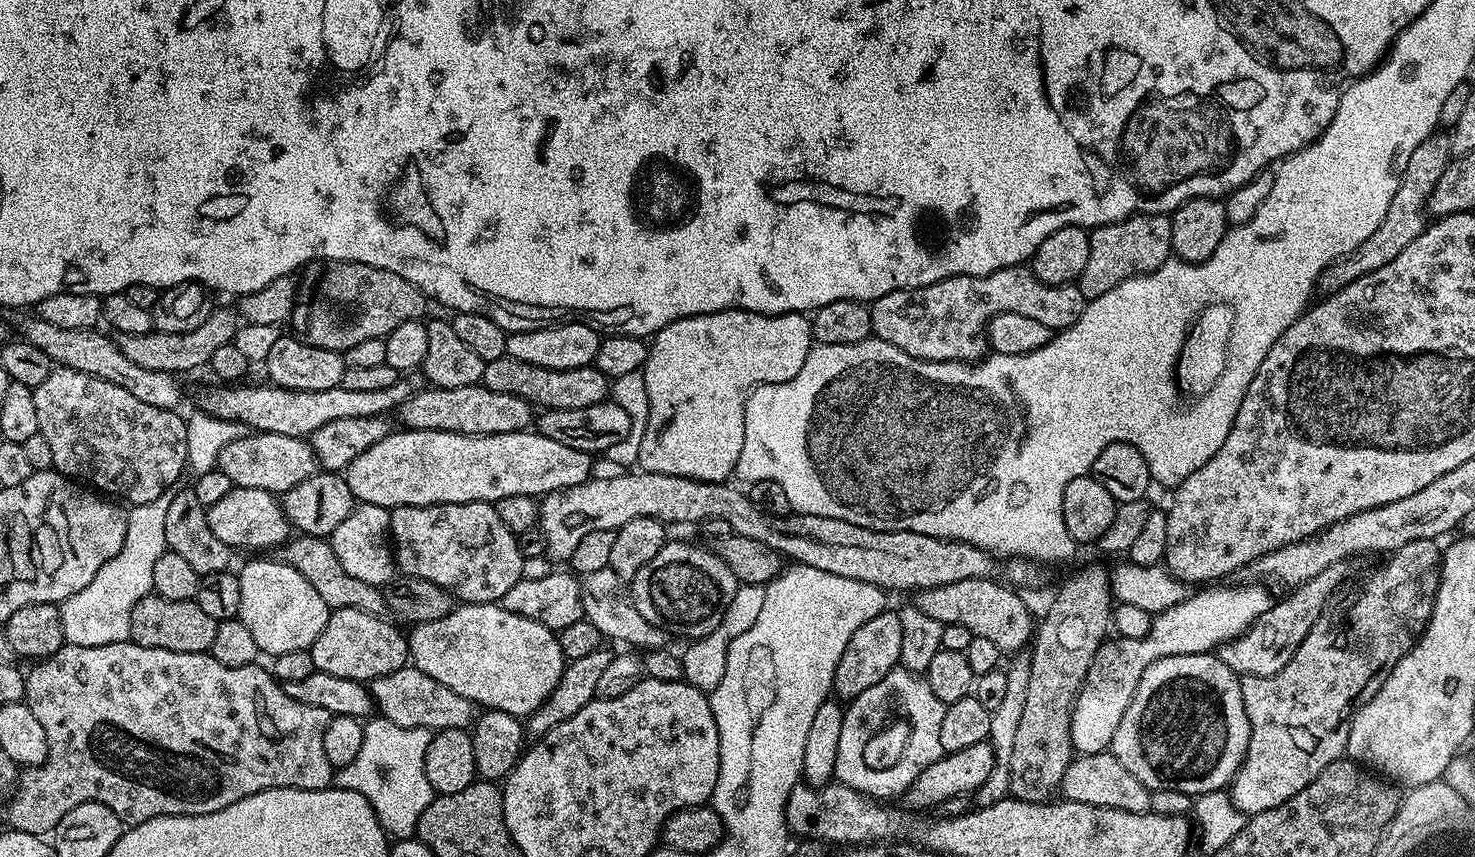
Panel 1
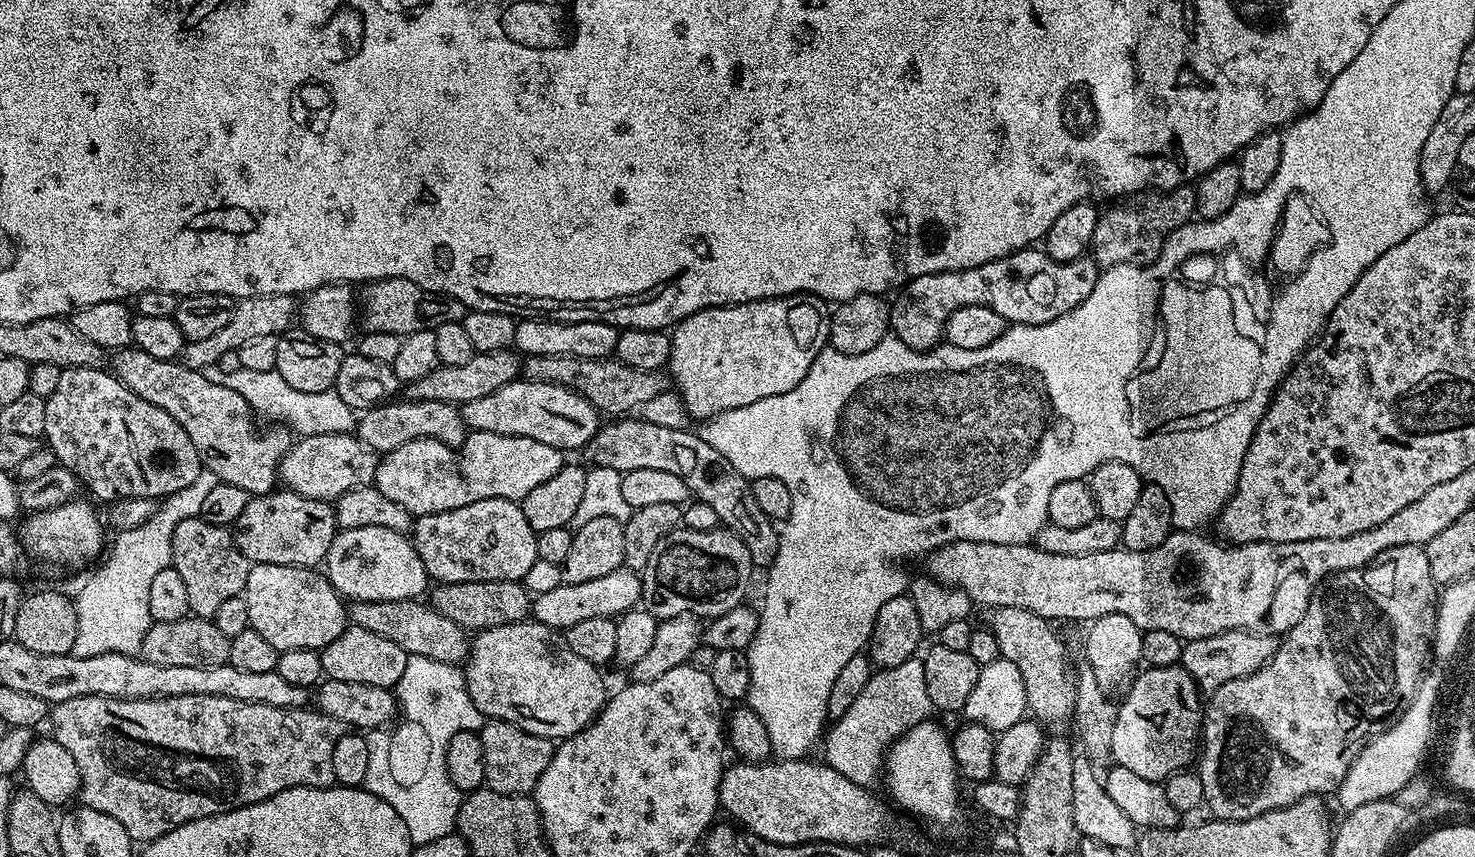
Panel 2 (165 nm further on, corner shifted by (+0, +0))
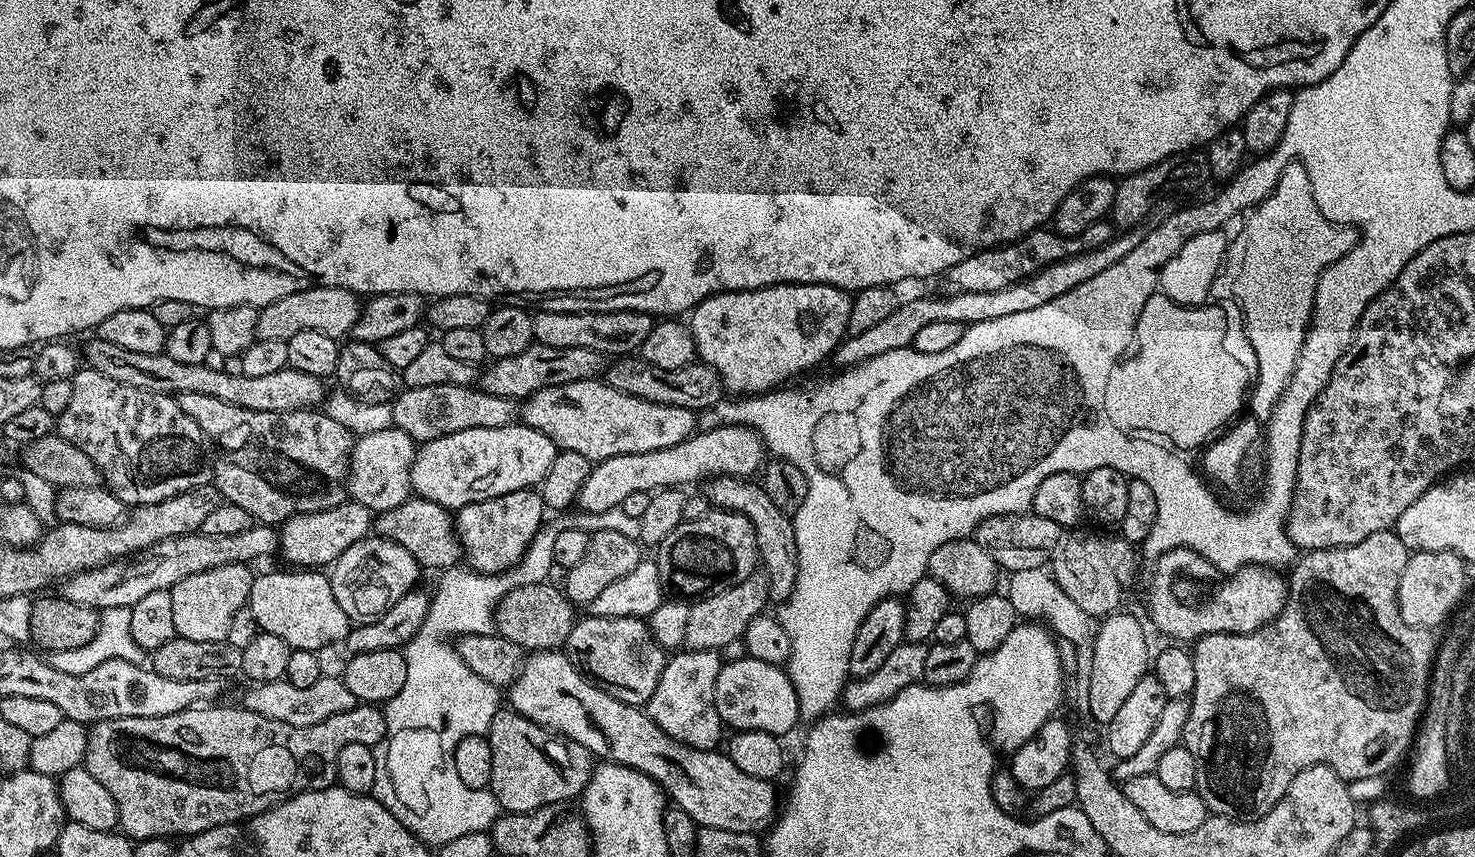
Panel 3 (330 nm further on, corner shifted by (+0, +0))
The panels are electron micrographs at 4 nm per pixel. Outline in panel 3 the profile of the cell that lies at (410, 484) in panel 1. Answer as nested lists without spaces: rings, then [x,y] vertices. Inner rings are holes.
[[[513,422],[501,428],[458,430],[458,434],[425,440],[417,447],[412,463],[412,491],[421,500],[438,502],[438,506],[449,510],[459,510],[467,504],[498,498],[514,490],[535,489],[546,478],[546,470],[550,470],[550,462],[554,462],[557,451],[556,444],[550,442],[546,434],[523,422]]]

